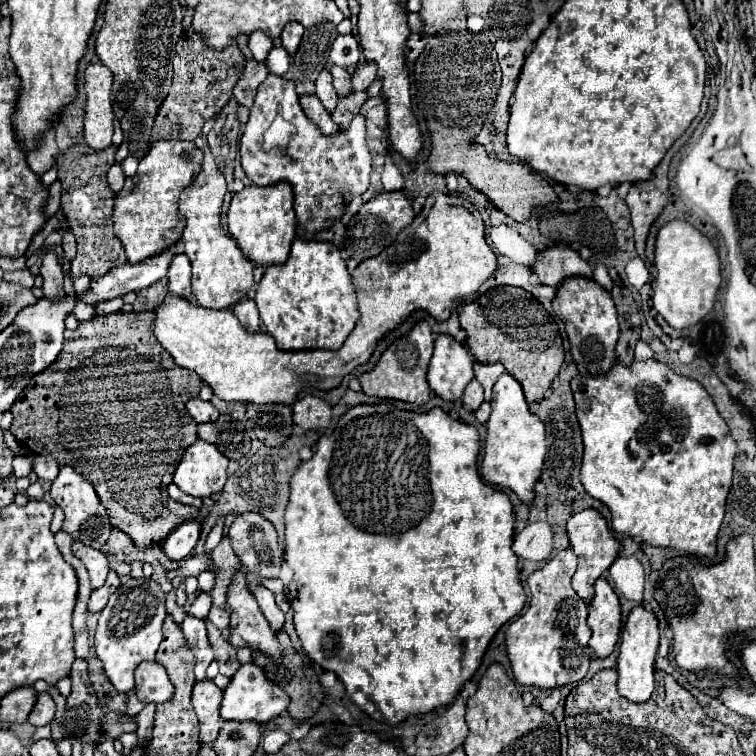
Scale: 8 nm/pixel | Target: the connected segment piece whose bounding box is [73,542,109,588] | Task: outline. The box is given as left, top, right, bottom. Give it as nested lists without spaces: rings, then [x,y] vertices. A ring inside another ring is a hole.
[[[73,542],[73,554],[85,564],[89,578],[91,578],[91,586],[99,588],[105,584],[107,572],[109,572],[109,562],[107,556],[101,550],[95,550],[91,546],[85,546],[81,542]]]

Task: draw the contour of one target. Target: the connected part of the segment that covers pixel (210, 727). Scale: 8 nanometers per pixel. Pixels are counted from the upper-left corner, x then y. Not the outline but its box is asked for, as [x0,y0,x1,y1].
[191,680,223,744]

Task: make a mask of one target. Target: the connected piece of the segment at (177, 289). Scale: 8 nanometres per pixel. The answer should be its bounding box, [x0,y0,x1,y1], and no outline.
[167,254,191,298]

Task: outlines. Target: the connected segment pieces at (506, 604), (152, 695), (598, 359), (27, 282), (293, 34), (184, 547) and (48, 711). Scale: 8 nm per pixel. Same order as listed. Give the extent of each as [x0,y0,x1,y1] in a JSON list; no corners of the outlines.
[[285,402,525,724],[135,662,173,704],[553,276,619,374],[3,268,33,288],[281,22,303,54],[165,518,201,560],[27,692,55,726]]

